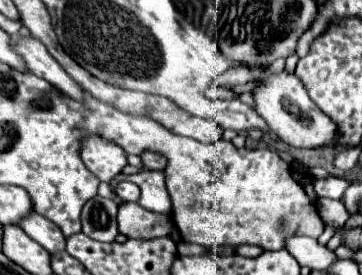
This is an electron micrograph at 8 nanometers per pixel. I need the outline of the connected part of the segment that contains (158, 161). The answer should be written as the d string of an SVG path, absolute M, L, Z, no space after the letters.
M144 151L142 153L142 161L146 165L146 169L164 169L166 167L166 157L160 153L152 153L152 151Z

